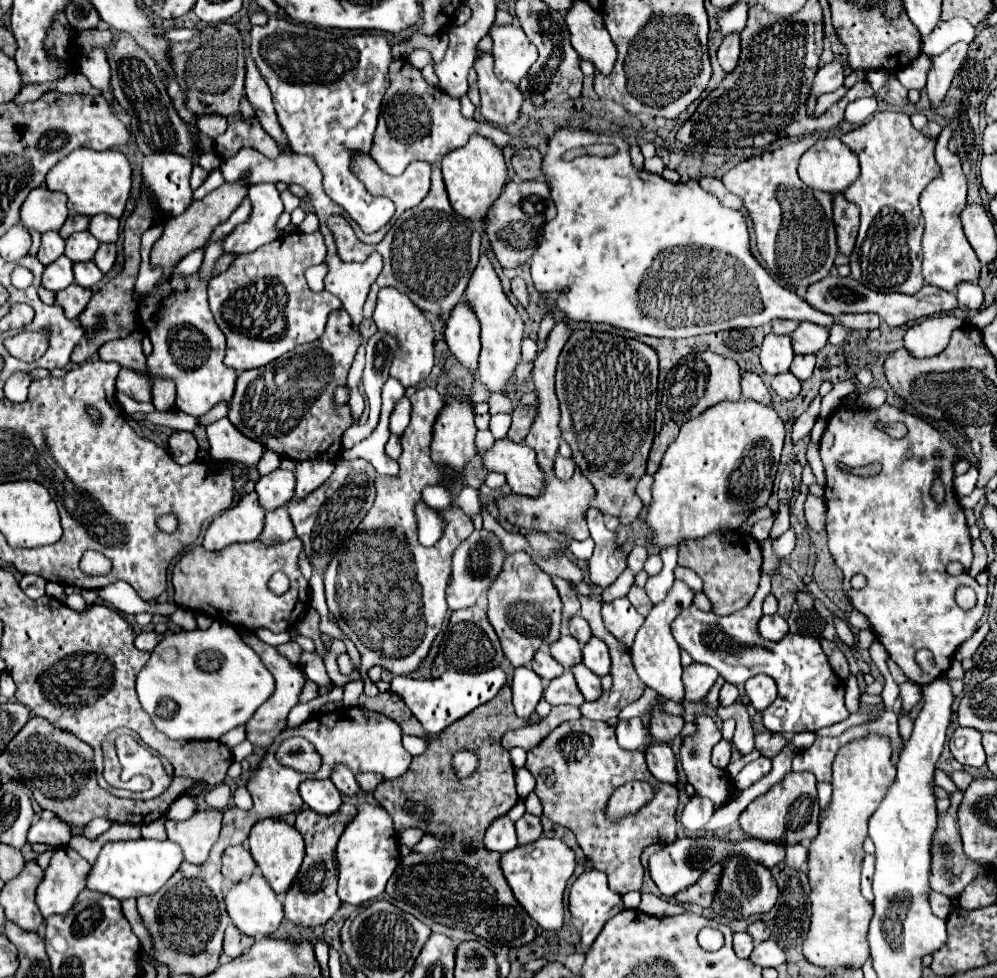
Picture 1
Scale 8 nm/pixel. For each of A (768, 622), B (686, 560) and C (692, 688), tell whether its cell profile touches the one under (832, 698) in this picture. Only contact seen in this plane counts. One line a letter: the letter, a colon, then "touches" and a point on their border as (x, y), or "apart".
A: touches (765, 638)
B: touches (742, 607)
C: touches (709, 665)

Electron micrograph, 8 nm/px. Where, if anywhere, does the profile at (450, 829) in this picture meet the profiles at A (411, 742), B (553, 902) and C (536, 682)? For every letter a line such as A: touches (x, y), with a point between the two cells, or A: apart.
A: touches (420, 736)
B: touches (513, 892)
C: touches (514, 707)

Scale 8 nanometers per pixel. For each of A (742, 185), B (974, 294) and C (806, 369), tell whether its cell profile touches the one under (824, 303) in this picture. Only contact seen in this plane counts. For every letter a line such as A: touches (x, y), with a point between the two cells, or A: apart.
A: touches (818, 281)
B: touches (957, 299)
C: apart

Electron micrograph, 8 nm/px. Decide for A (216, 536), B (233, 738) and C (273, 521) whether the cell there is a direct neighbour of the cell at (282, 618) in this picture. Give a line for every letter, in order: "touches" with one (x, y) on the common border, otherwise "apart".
A: touches (227, 546)
B: apart
C: touches (274, 543)

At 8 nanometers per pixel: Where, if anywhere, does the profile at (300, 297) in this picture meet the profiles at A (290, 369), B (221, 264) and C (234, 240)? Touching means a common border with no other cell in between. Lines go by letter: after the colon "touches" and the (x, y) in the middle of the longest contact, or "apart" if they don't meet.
A: touches (294, 347)
B: touches (226, 269)
C: touches (260, 247)

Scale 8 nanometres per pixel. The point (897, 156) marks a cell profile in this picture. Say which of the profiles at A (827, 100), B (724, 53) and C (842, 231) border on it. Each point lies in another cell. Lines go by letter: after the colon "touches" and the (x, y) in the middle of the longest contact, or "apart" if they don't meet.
A: apart
B: apart
C: touches (858, 220)

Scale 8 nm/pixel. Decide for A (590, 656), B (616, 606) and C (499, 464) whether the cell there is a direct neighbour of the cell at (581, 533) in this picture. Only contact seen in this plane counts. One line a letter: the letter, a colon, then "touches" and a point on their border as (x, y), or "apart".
A: apart
B: apart
C: touches (532, 496)

